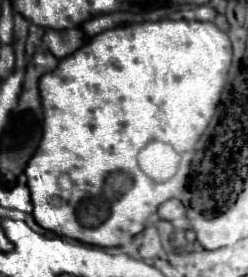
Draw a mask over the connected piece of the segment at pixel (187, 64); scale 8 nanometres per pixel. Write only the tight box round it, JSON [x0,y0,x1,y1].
[25,19,231,247]

